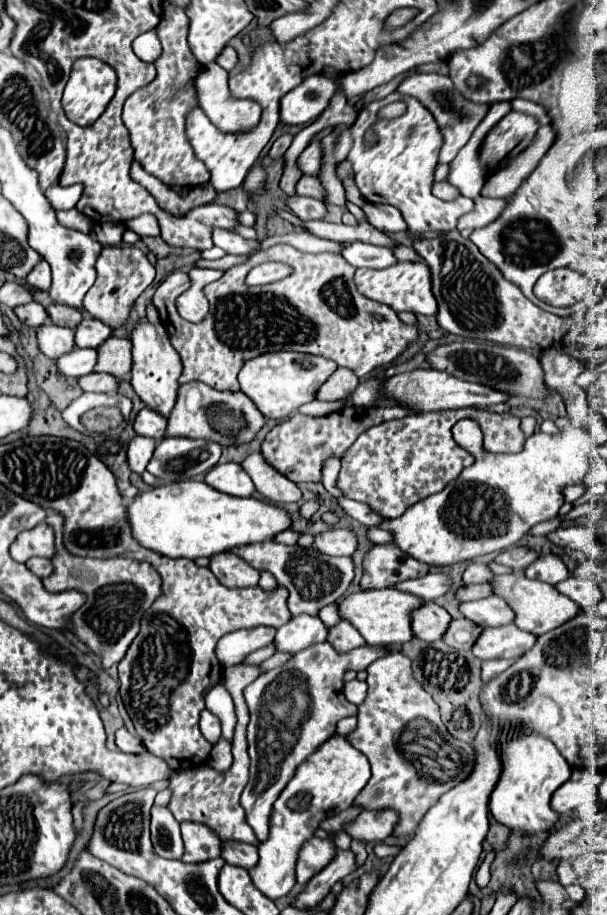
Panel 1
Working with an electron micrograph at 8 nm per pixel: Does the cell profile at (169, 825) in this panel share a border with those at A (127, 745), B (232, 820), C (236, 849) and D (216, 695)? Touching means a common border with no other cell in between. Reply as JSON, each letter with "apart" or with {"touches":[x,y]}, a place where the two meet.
{"A":"apart","B":{"touches":[172,815]},"C":"apart","D":"apart"}

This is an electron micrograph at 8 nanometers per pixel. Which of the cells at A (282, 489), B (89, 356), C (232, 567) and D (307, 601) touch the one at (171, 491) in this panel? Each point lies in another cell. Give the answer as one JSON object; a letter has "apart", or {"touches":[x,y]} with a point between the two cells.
{"A":{"touches":[274,503]},"B":"apart","C":{"touches":[219,553]},"D":{"touches":[250,544]}}

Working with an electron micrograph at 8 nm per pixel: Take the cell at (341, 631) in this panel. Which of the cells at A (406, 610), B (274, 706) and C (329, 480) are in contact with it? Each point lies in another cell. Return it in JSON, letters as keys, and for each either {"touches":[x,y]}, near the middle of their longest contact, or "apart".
{"A":{"touches":[355,628]},"B":{"touches":[342,652]},"C":"apart"}

